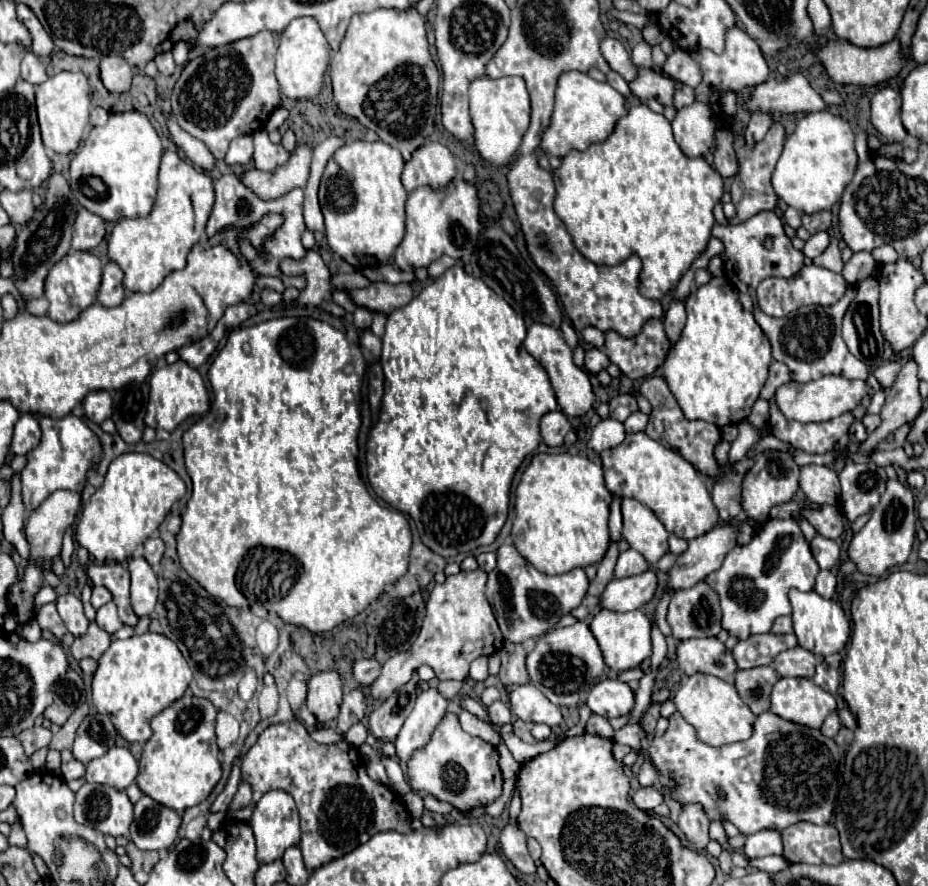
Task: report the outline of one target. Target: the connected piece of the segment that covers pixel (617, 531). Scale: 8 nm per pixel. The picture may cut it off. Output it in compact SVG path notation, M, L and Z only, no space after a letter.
M619 501L611 503L611 517L609 517L609 531L611 531L611 541L621 539L621 511L619 511Z

